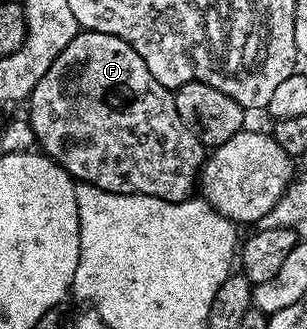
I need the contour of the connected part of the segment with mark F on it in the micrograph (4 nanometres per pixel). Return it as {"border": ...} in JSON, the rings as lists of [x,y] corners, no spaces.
{"border":[[[80,30],[79,34],[73,37],[73,41],[69,41],[69,45],[65,45],[65,49],[61,49],[57,61],[53,61],[53,65],[49,65],[49,73],[45,73],[45,77],[41,77],[41,81],[37,81],[37,85],[31,91],[29,106],[31,106],[31,115],[29,114],[31,134],[34,142],[36,144],[39,142],[38,150],[55,163],[60,163],[70,173],[71,178],[79,183],[91,183],[97,189],[105,189],[109,193],[148,195],[170,203],[184,203],[185,200],[196,194],[205,162],[203,143],[197,141],[197,137],[193,137],[193,133],[189,133],[189,129],[185,129],[180,115],[177,114],[172,88],[161,85],[161,81],[157,81],[157,77],[153,77],[153,73],[149,73],[145,61],[141,61],[141,57],[137,57],[137,49],[133,49],[133,45],[121,41],[121,37],[113,37],[109,33]]]}

